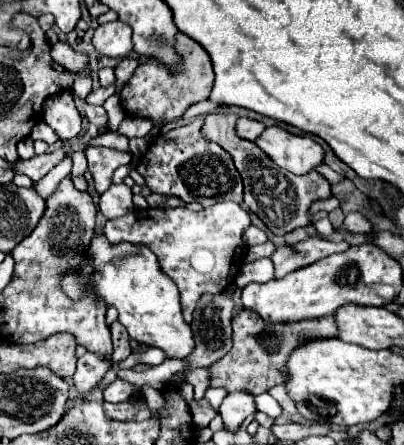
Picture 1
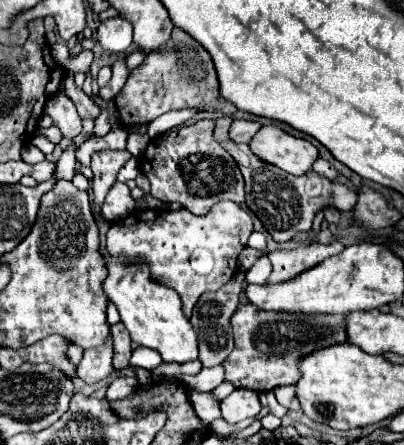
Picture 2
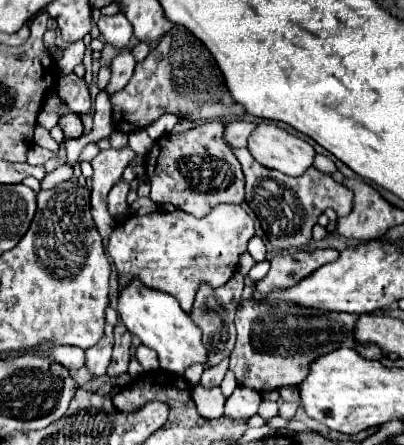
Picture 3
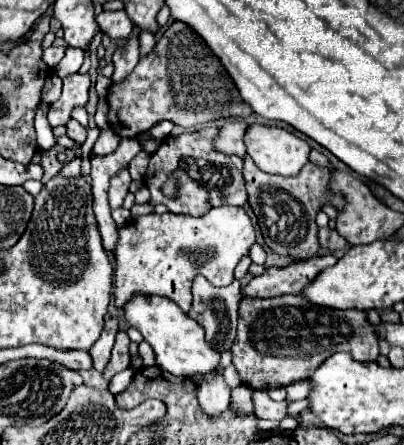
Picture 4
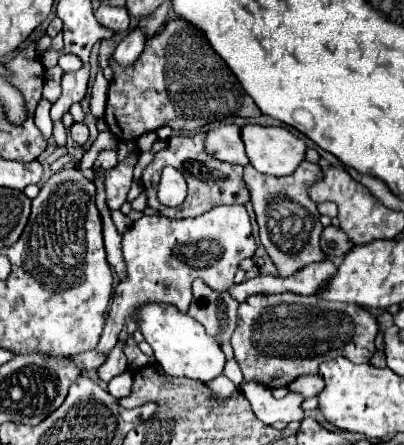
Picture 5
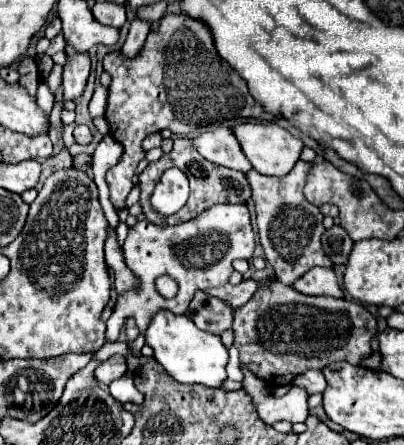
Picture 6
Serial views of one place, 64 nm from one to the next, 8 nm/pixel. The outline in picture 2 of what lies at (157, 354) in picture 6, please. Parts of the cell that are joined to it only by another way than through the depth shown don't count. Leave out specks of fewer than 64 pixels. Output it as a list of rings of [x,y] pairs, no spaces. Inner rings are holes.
[[[100,250],[104,256],[104,264],[108,276],[102,284],[104,294],[110,302],[116,304],[124,326],[130,332],[132,342],[138,346],[148,346],[160,352],[164,362],[188,362],[198,358],[198,336],[190,324],[190,320],[182,314],[180,296],[174,288],[152,280],[148,262],[142,260],[138,264],[126,262],[126,256],[112,256]]]

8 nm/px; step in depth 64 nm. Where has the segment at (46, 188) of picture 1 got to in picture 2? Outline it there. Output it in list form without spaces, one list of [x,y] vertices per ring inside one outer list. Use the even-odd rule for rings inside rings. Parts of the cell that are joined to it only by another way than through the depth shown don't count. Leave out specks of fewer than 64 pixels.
[[[68,148],[66,152],[62,152],[62,158],[60,158],[58,166],[56,166],[56,172],[54,172],[54,176],[56,176],[56,180],[60,180],[60,178],[72,180],[74,172],[76,172],[76,158],[74,158],[74,148]]]

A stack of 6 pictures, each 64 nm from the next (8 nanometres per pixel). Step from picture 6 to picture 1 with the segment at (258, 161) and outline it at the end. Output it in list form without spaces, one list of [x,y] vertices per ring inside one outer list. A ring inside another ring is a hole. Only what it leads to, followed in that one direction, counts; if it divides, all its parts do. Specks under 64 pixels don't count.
[[[280,126],[266,128],[256,144],[292,174],[306,174],[324,162],[324,148],[310,136],[296,136]]]

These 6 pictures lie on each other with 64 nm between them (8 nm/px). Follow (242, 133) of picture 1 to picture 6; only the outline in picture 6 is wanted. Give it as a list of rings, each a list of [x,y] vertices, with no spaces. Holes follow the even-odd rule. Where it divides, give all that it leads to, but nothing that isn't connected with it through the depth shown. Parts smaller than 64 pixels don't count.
[[[218,126],[214,130],[202,132],[200,136],[196,136],[194,144],[196,144],[196,150],[204,158],[212,160],[214,164],[220,164],[232,170],[242,170],[242,172],[248,172],[252,168],[236,136],[232,136],[232,128],[228,126]]]

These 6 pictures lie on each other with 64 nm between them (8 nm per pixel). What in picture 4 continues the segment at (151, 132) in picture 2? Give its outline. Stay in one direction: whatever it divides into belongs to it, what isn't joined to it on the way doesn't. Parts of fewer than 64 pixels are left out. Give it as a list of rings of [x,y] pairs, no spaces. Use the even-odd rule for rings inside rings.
[[[164,120],[153,126],[149,132],[154,139],[164,140],[171,134],[173,127],[174,124],[171,121]]]

